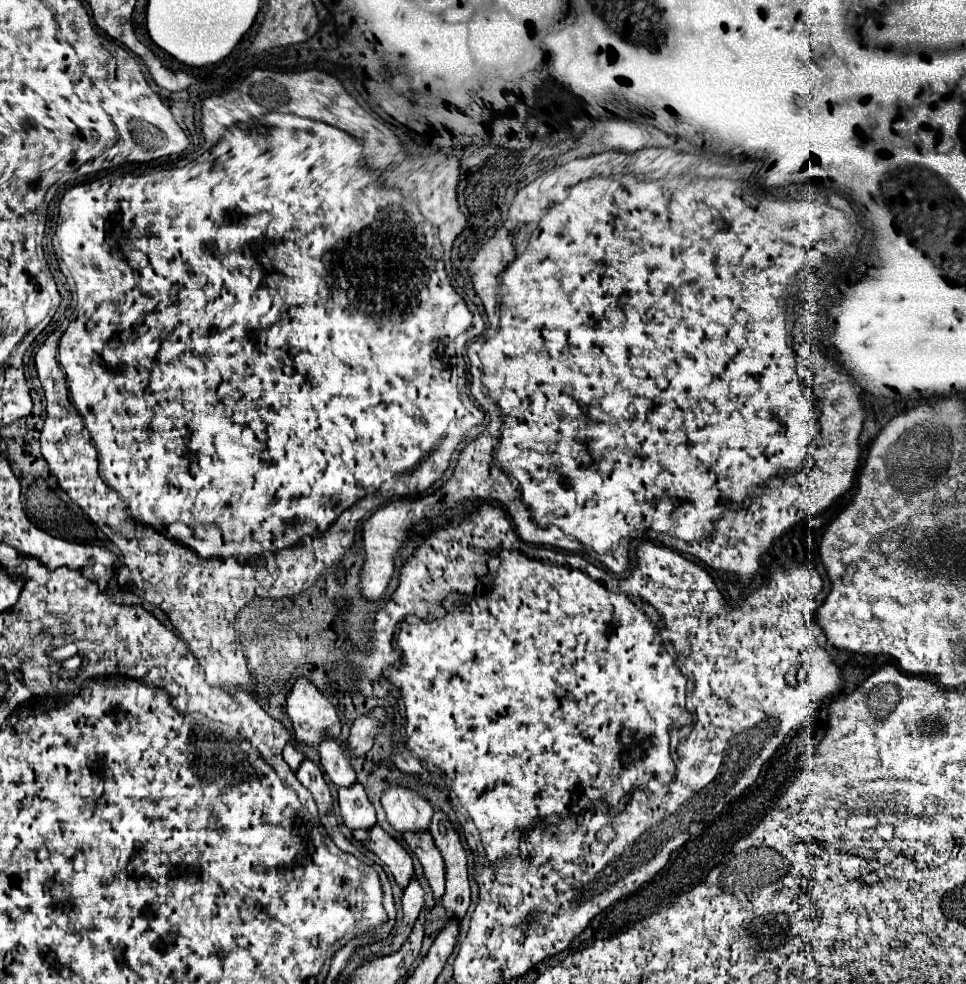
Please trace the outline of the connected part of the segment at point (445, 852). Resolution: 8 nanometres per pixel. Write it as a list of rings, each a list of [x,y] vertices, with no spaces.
[[[440,810],[434,812],[430,822],[430,834],[444,858],[446,864],[446,892],[444,906],[448,916],[464,916],[470,904],[470,882],[468,882],[468,866],[466,866],[466,850],[460,842],[460,834],[448,816]]]

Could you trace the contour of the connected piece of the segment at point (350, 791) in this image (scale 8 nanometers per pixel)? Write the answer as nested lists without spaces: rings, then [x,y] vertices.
[[[354,782],[348,788],[338,788],[338,802],[342,820],[350,830],[370,828],[376,824],[374,806],[370,804],[360,782]]]

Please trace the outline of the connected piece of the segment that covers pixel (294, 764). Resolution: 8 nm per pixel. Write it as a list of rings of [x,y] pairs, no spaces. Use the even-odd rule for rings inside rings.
[[[286,744],[286,748],[284,748],[284,760],[292,768],[292,772],[296,772],[300,768],[300,764],[304,762],[304,754],[298,752],[294,744]]]

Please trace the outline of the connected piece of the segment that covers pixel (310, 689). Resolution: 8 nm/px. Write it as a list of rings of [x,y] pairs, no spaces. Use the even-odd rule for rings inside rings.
[[[300,676],[294,682],[288,694],[286,712],[292,720],[298,742],[318,746],[324,730],[328,730],[332,736],[340,734],[340,718],[334,704],[306,676]]]

